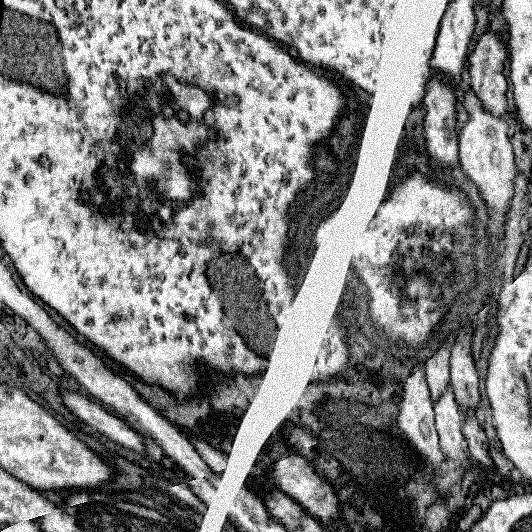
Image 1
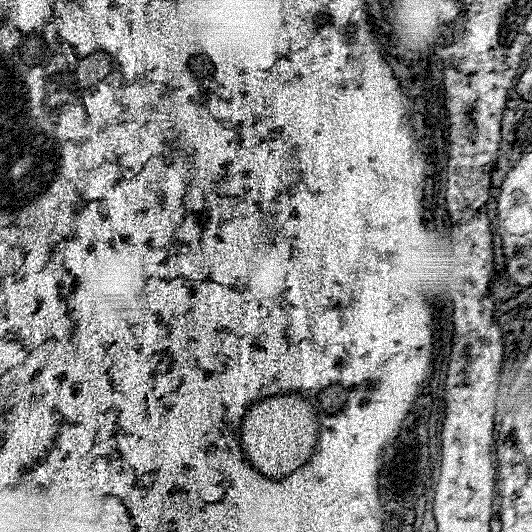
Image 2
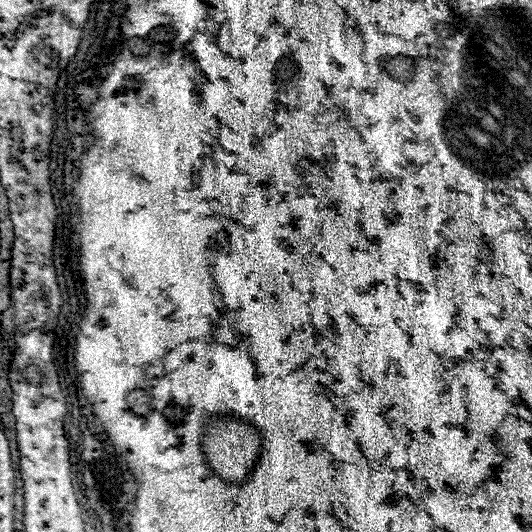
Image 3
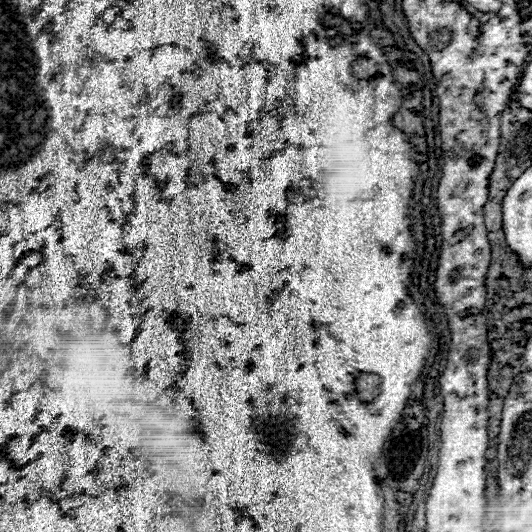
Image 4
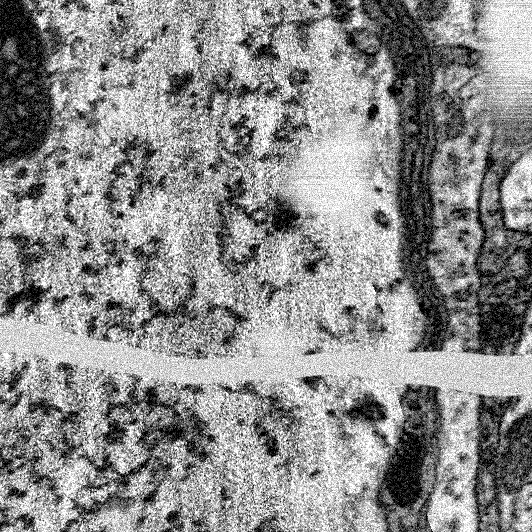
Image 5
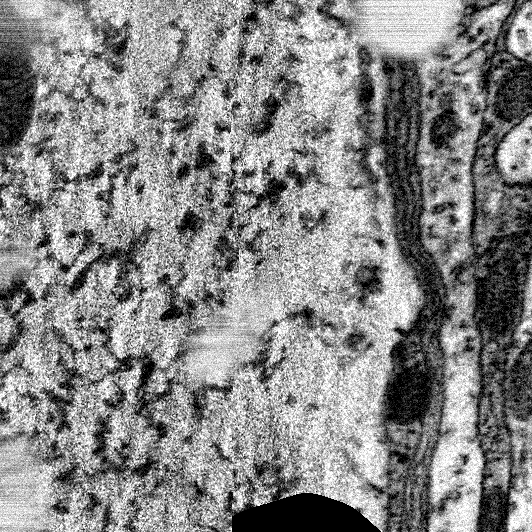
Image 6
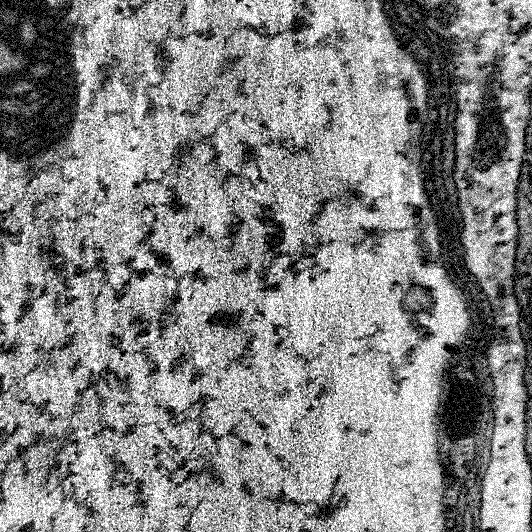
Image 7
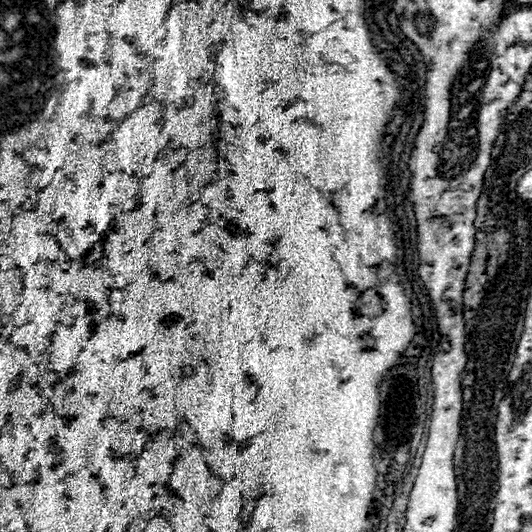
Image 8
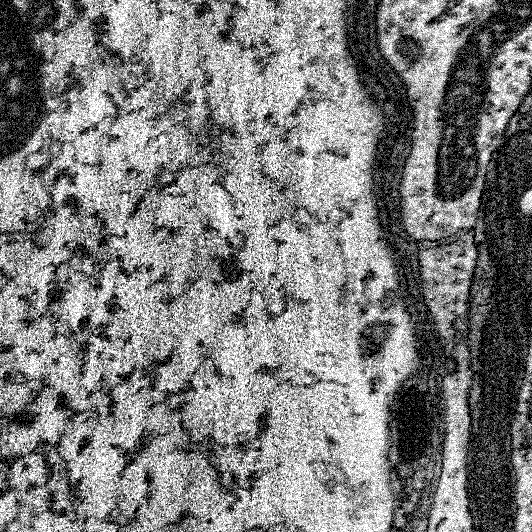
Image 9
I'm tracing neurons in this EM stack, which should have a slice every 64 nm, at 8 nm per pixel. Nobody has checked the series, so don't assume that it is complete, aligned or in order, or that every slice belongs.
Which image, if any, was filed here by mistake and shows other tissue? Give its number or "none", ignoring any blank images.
1

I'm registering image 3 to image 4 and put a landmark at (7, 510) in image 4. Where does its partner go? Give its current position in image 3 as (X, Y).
(503, 514)

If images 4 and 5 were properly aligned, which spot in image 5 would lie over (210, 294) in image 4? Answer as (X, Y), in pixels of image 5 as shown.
(214, 287)

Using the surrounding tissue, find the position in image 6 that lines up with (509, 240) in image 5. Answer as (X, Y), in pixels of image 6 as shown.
(506, 203)

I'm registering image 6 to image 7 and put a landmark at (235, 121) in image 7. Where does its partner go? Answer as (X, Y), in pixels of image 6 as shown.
(190, 120)

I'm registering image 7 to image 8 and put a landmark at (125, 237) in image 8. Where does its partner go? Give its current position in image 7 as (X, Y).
(165, 241)

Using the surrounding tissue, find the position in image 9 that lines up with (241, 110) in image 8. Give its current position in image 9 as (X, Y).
(236, 145)

